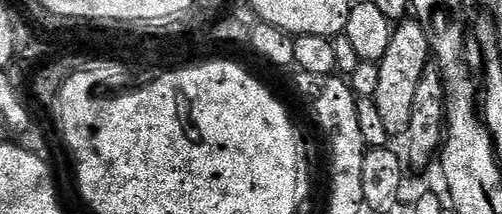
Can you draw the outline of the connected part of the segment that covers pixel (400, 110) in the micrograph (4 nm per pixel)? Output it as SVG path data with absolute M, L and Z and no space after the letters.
M404 19L394 26L389 39L389 51L385 51L385 55L377 63L379 78L375 81L375 94L373 94L377 111L381 111L381 123L385 123L388 135L406 134L409 115L413 115L413 98L417 92L417 82L421 80L421 75L432 57L431 39L427 36L422 21Z

